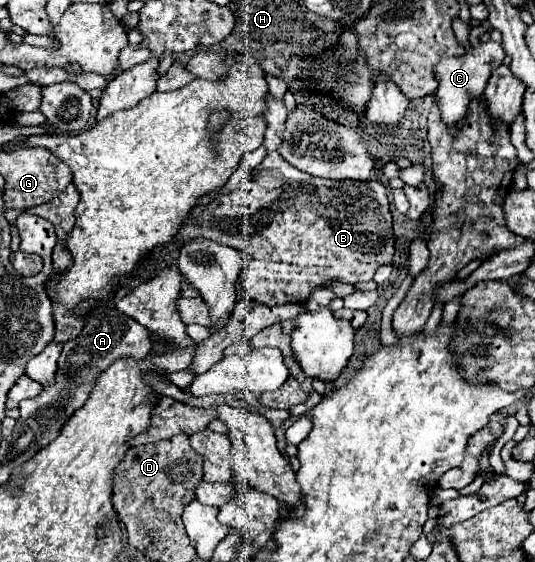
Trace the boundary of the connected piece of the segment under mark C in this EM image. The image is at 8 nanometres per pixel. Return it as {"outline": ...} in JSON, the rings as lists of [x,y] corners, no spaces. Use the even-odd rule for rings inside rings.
{"outline":[[[489,39],[489,41],[479,41],[477,45],[465,47],[463,57],[445,57],[443,61],[437,63],[435,77],[439,79],[439,87],[435,91],[435,101],[439,103],[441,117],[447,125],[453,125],[461,117],[465,117],[467,107],[469,107],[469,99],[483,95],[485,85],[489,81],[489,73],[497,65],[503,63],[503,57],[505,57],[505,51],[503,51],[501,43]]]}

